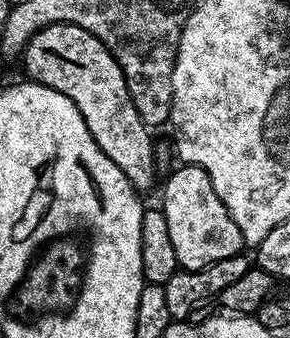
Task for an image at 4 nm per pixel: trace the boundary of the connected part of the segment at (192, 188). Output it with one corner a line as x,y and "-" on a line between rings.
178,165
162,187
160,210
164,217
168,217
168,234
176,249
179,268
187,271
204,269
243,250
240,229
236,229
236,221
228,217
228,209
224,209
224,201
216,197
216,189
212,189
212,181
208,181
208,173
204,169

